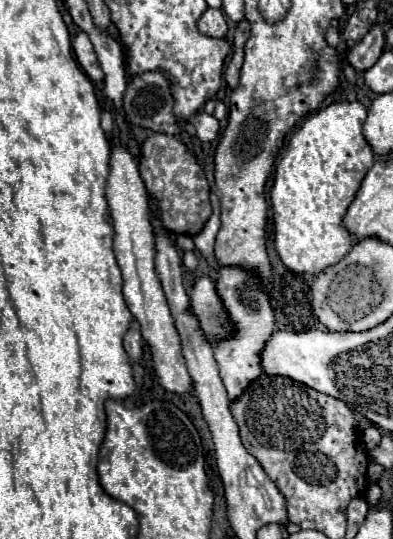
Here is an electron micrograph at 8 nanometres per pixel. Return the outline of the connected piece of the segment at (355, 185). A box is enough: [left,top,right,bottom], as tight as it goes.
[270,102,374,274]

